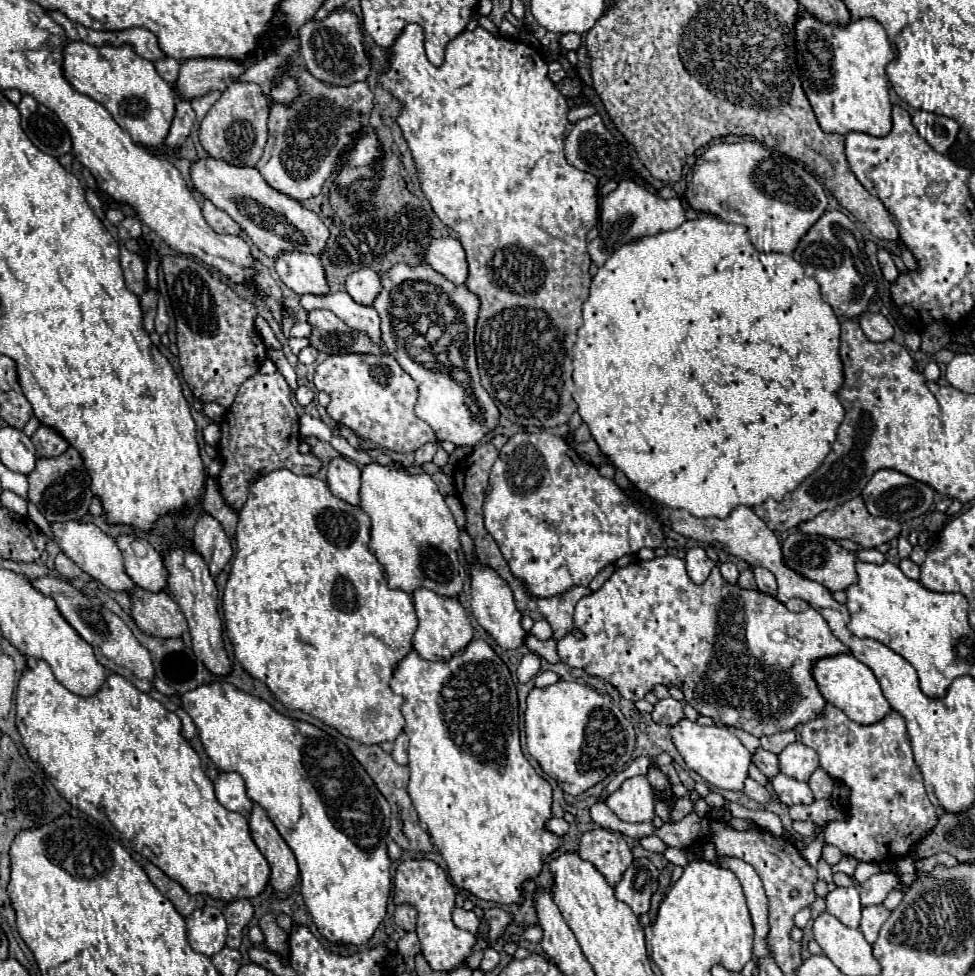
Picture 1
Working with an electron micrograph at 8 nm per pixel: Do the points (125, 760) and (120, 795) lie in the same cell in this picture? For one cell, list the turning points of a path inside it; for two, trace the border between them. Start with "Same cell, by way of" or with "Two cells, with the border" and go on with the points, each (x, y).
Same cell, by way of (120, 782)

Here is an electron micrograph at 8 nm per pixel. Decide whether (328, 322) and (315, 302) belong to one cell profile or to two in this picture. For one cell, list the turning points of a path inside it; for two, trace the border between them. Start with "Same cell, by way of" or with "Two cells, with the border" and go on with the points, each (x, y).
Two cells, with the border (309, 312), (312, 312), (314, 309), (329, 309), (342, 319), (348, 327), (366, 333), (374, 343), (381, 344)

